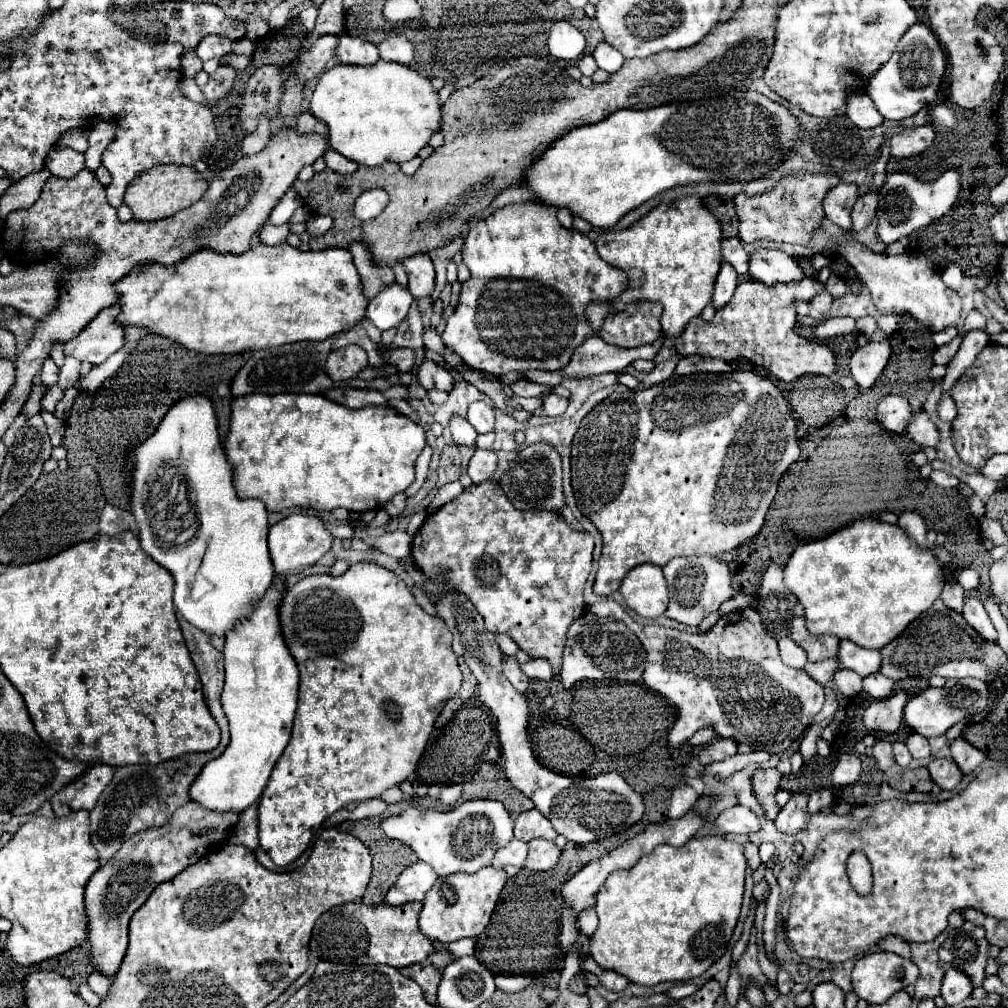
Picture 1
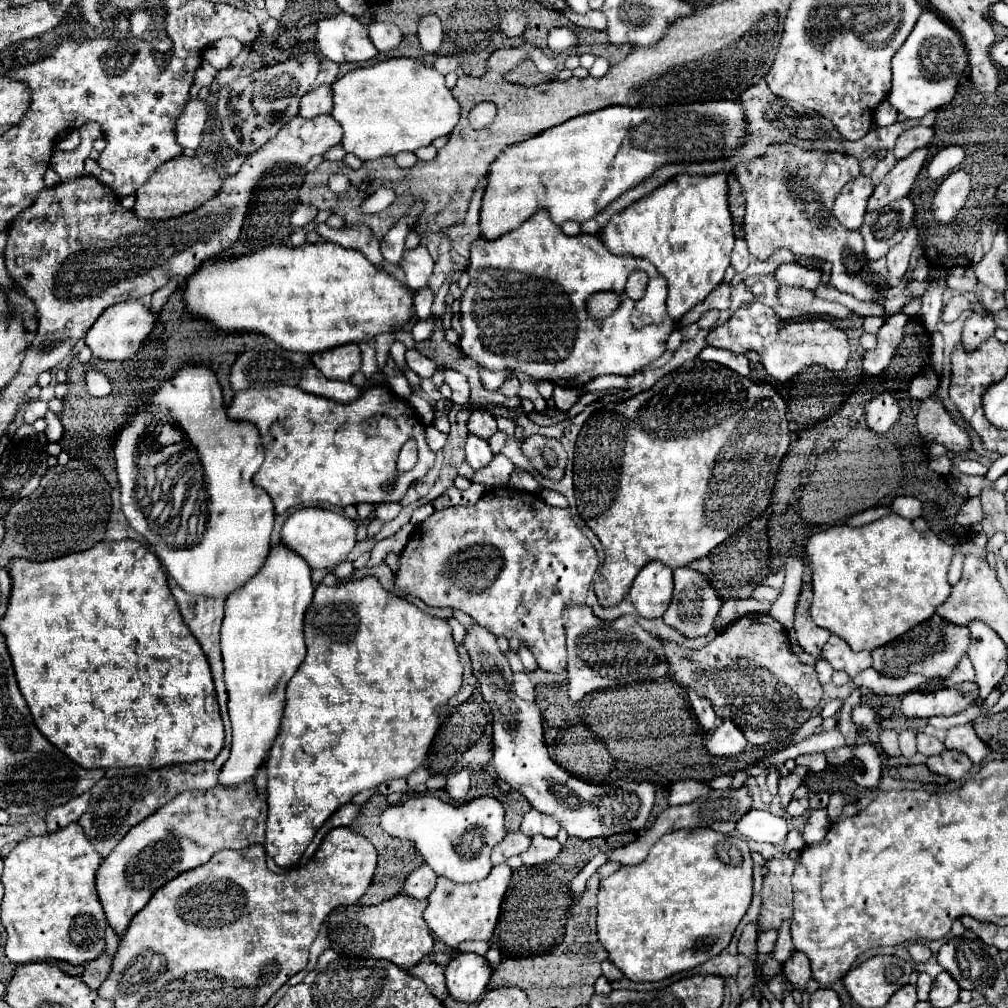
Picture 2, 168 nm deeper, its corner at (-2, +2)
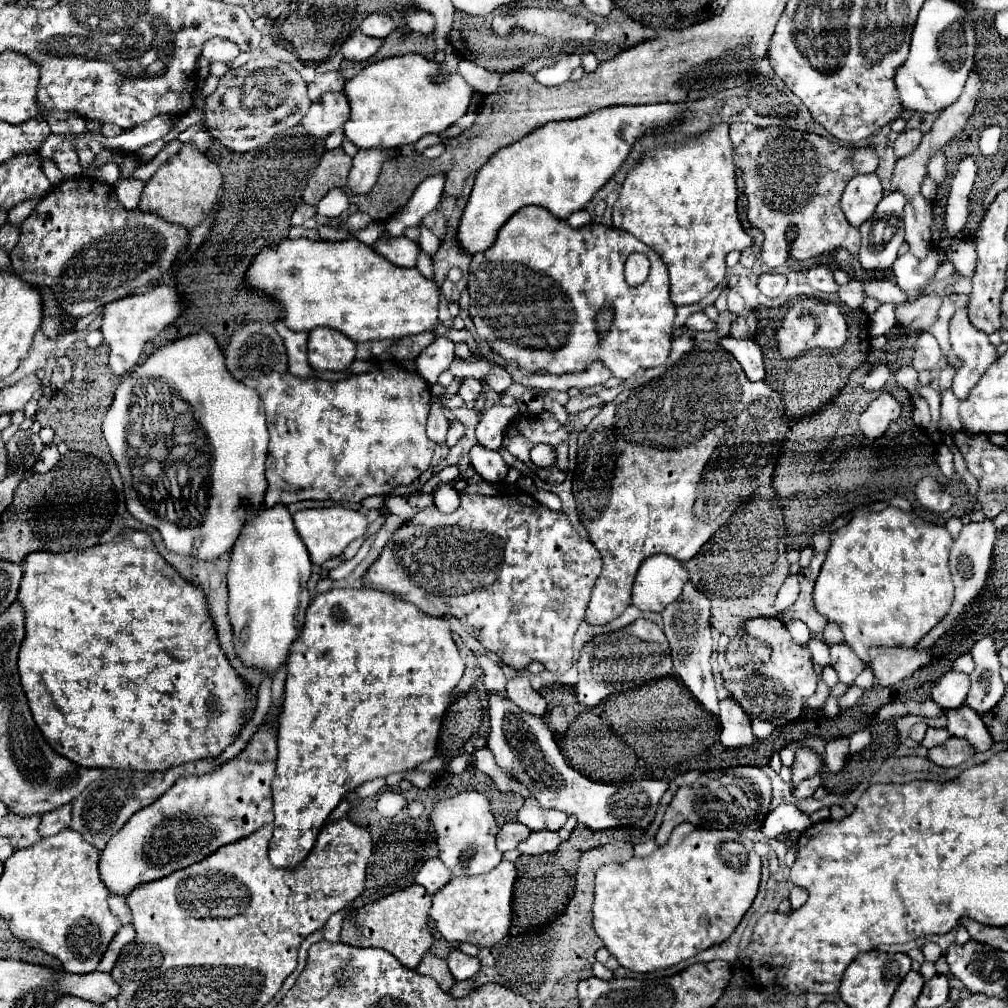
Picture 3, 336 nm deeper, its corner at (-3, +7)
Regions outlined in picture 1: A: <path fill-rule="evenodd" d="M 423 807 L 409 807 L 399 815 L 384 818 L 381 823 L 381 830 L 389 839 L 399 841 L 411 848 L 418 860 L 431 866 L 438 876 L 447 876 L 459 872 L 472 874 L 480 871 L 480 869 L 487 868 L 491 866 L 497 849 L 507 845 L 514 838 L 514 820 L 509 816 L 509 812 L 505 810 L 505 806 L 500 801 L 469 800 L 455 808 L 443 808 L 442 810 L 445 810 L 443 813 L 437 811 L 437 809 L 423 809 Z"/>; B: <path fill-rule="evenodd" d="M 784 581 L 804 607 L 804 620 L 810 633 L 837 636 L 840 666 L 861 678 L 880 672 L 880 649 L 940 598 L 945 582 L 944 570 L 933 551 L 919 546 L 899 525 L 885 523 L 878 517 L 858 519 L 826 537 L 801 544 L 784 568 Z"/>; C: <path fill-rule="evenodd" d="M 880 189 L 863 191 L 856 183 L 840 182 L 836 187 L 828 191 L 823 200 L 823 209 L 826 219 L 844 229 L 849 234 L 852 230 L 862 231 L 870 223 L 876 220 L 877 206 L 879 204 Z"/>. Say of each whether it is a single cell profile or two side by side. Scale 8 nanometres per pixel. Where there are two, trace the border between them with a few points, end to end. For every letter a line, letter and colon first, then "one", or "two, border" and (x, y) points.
A: one
B: two, border (840, 639), (846, 638), (861, 646), (879, 650)
C: two, border (861, 191), (850, 213), (853, 229)

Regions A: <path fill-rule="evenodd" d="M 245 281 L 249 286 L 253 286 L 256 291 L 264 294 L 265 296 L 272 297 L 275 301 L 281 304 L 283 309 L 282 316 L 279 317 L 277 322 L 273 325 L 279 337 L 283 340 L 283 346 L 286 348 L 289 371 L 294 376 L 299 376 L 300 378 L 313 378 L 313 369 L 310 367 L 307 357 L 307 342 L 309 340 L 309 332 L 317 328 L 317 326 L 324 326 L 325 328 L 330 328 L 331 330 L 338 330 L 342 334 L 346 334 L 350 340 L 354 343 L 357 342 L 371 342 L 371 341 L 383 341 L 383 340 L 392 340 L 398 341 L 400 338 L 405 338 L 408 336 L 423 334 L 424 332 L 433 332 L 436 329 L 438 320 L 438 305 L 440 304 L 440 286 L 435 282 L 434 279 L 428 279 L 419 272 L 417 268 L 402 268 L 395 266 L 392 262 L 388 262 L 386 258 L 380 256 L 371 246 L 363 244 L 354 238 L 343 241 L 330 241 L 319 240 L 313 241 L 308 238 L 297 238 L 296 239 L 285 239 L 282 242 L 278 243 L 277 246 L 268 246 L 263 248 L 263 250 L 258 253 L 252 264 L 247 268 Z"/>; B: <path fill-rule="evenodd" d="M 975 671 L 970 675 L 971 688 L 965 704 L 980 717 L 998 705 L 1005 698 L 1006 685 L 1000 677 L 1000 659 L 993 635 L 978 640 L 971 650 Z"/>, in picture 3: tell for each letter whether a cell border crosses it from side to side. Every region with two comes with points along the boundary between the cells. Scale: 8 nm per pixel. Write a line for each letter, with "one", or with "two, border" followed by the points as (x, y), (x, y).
A: two, border (283, 315), (283, 321), (289, 327), (296, 330), (305, 330), (308, 333)
B: one

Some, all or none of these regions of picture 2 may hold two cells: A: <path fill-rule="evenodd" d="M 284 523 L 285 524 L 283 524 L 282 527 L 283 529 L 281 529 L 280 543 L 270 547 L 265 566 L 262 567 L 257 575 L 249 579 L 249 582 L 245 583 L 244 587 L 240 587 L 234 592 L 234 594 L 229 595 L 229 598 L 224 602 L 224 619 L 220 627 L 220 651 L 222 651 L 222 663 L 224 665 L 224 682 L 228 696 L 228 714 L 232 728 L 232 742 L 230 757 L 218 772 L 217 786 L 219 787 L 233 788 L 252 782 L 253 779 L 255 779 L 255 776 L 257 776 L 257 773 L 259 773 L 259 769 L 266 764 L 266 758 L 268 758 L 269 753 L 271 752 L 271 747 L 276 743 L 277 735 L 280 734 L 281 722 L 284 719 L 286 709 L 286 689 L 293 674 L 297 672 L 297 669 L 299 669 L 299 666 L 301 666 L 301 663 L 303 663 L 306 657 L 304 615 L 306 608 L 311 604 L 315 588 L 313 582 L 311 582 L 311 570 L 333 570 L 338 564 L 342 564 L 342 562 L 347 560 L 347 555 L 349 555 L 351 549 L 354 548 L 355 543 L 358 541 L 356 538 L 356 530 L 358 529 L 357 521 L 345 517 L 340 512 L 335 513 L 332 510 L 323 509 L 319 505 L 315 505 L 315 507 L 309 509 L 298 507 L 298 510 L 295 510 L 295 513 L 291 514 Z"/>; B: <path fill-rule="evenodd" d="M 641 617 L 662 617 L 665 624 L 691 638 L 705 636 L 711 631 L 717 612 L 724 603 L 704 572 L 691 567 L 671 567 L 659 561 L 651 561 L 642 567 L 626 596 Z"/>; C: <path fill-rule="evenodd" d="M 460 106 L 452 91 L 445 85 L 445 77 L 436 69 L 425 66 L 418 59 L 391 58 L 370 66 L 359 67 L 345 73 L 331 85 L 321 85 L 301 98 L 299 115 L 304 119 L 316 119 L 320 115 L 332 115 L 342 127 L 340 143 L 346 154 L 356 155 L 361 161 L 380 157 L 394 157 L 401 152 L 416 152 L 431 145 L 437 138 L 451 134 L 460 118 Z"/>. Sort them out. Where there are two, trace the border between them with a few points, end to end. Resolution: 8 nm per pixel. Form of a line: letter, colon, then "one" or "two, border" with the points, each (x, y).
A: two, border (279, 543), (298, 554), (311, 569)
B: two, border (672, 570), (673, 588), (671, 600), (662, 616)
C: two, border (330, 85), (329, 94), (332, 101), (330, 114)

